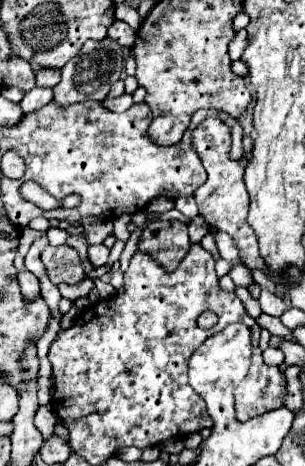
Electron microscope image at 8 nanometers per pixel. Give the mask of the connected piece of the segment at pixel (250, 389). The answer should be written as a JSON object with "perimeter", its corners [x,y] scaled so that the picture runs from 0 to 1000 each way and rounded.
{"perimeter":[[[816,676],[797,680],[797,693],[823,706],[823,727],[830,727],[830,770],[823,770],[823,792],[810,800],[810,809],[790,818],[790,826],[770,839],[770,882],[777,882],[777,899],[784,903],[816,903],[823,895],[862,891],[869,882],[895,882],[915,873],[934,873],[934,852],[941,852],[941,813],[921,800],[915,788],[882,788],[862,779],[856,766],[856,749],[849,749],[849,697],[836,693],[836,685],[823,685]]]}

